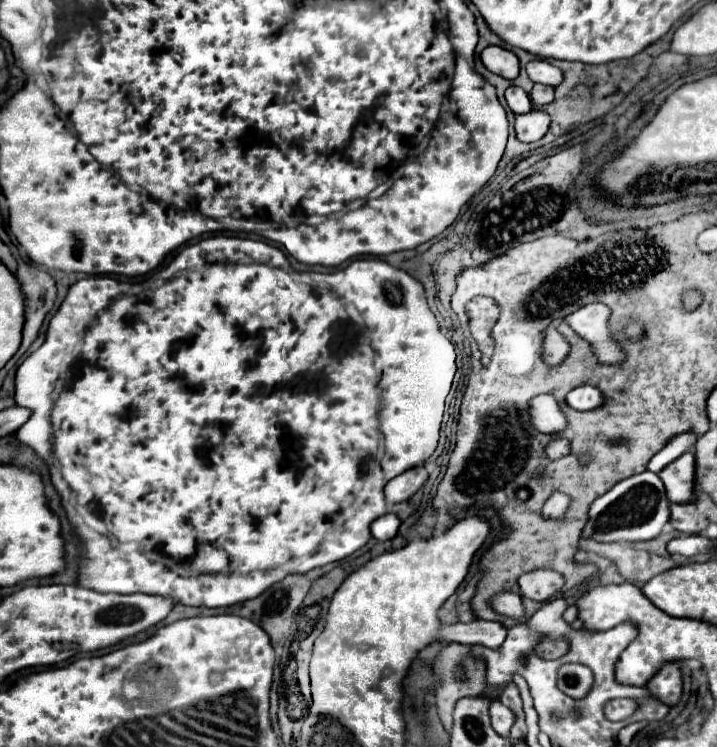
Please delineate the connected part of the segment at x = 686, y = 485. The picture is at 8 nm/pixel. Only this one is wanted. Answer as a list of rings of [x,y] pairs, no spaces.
[[[686,452],[672,464],[668,464],[658,474],[666,486],[668,500],[672,504],[692,502],[694,500],[694,478],[696,478],[696,462],[694,454]]]

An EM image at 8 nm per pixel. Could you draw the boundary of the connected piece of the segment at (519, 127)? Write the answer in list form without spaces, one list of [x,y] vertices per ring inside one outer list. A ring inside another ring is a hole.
[[[530,110],[526,114],[516,116],[516,136],[522,142],[536,142],[540,140],[550,124],[550,116],[542,110]]]

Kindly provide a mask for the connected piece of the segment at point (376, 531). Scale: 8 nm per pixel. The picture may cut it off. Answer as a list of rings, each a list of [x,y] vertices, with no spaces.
[[[384,514],[372,522],[370,530],[376,540],[390,540],[396,536],[398,526],[400,526],[400,520],[396,514]]]

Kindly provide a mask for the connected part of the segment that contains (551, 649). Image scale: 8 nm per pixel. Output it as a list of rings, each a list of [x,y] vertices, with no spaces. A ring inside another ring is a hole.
[[[542,638],[538,642],[538,646],[534,648],[536,656],[542,660],[552,660],[552,658],[560,658],[568,652],[568,640],[550,640],[550,638]]]

